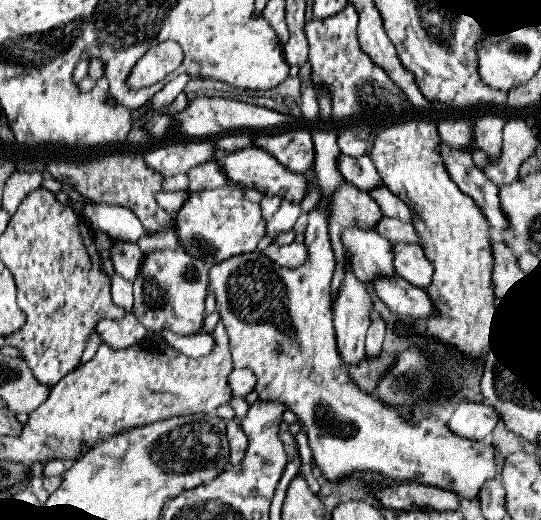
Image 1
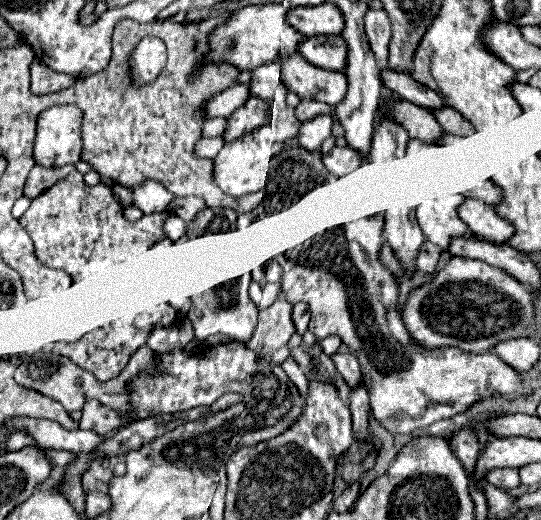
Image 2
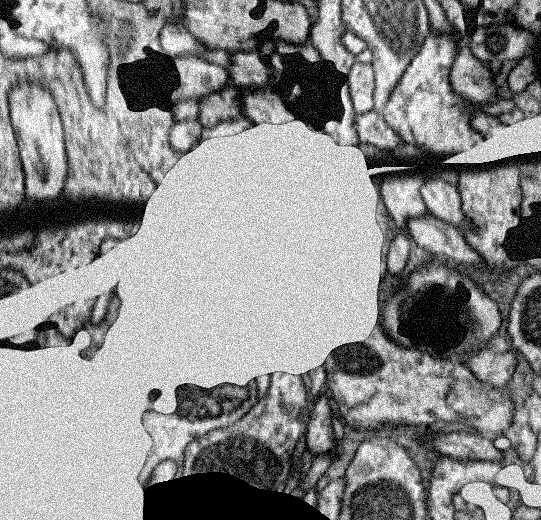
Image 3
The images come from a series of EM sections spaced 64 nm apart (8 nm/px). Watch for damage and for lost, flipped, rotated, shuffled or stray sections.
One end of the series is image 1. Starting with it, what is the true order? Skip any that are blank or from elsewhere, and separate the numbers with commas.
1, 3, 2

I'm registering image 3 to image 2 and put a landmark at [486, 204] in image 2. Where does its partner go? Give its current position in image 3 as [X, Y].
[458, 195]

